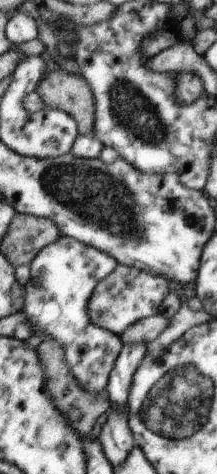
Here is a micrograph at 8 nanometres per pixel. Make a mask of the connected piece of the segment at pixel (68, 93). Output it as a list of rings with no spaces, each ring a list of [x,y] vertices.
[[[58,68],[45,77],[38,85],[45,108],[70,114],[80,135],[92,135],[96,100],[87,80],[82,75],[68,74]]]

